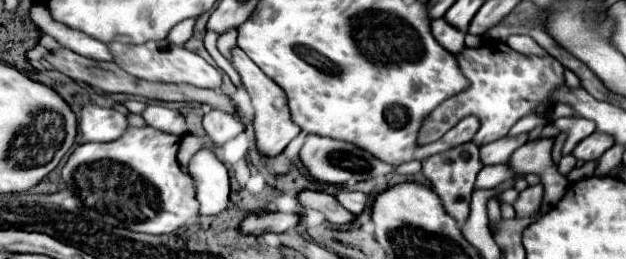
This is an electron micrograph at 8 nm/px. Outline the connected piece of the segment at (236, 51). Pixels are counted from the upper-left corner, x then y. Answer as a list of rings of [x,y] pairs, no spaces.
[[[234,47],[230,57],[232,67],[238,71],[244,89],[250,93],[252,97],[252,105],[254,105],[254,129],[256,129],[256,143],[258,143],[258,151],[264,155],[278,155],[284,151],[284,147],[300,133],[300,127],[292,121],[290,117],[290,109],[288,109],[288,99],[286,93],[282,91],[282,87],[278,87],[268,75],[264,75],[250,59],[244,51],[240,51],[240,47]]]

